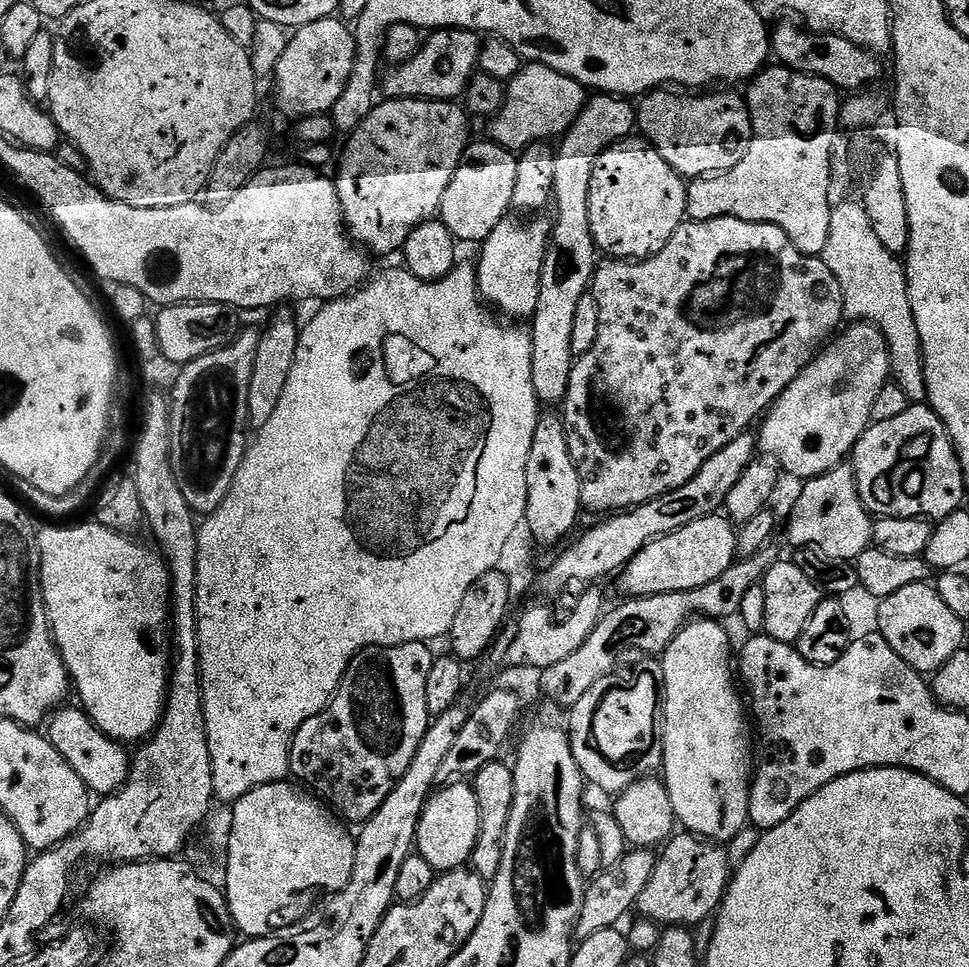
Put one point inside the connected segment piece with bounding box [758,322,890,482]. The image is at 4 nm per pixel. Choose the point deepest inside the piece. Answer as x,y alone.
813,426

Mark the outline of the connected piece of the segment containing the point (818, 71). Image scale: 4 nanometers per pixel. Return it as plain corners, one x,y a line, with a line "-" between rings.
780,24
777,28
775,25
770,32
772,52
783,67
828,80
838,90
860,90
864,83
872,84
879,78
880,64
876,61
879,59
867,48
858,48
841,36
817,34
796,24

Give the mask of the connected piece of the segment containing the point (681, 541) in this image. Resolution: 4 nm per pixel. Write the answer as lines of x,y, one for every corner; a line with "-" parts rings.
717,514
698,518
677,532
652,540
619,573
620,588
628,598
653,596
667,592
685,592
706,586
714,578
722,578
726,570
736,563
736,534
727,515

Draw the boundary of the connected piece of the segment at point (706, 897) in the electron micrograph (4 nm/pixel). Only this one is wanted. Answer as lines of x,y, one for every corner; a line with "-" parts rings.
691,834
673,835
663,845
654,874
650,874
650,882
642,889
635,911
661,926
699,926
715,917
728,891
729,879
728,853
719,843

